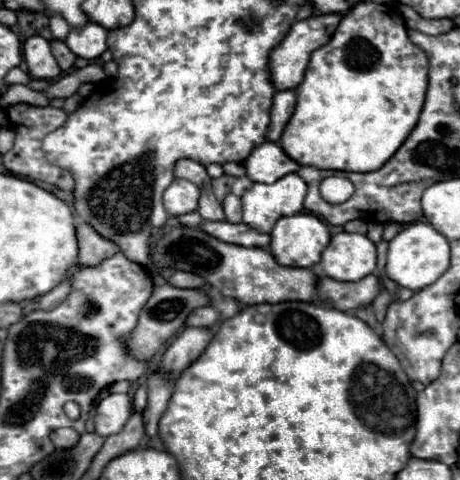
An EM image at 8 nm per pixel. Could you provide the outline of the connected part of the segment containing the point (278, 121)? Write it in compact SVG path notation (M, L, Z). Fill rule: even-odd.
M275 91L273 95L273 107L271 107L271 125L267 131L269 141L279 141L287 121L291 119L295 111L295 91Z

